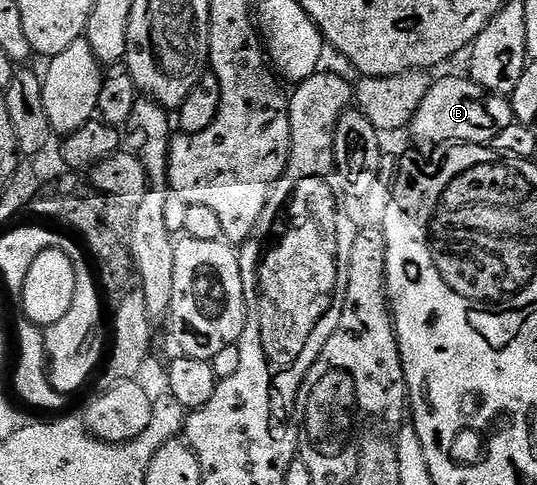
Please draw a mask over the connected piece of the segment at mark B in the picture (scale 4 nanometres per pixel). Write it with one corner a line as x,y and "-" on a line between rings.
445,78
433,81
429,85
426,96
422,100
422,104
418,104
416,114
412,117
410,123
410,131
420,142
420,144
490,144
494,140
494,136
498,136
498,132
502,132
502,128
510,128
510,124
514,120
512,112
512,103
503,94
490,94
487,90
483,90
477,82
471,78

